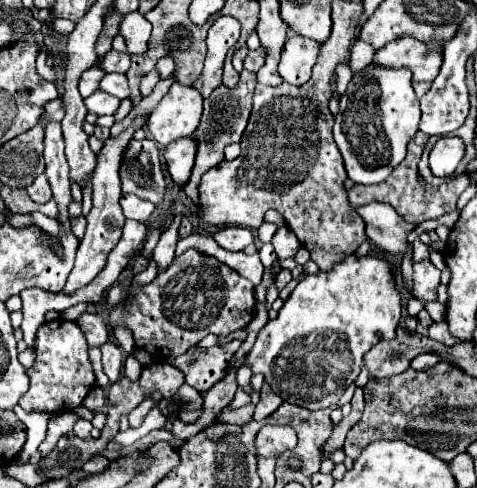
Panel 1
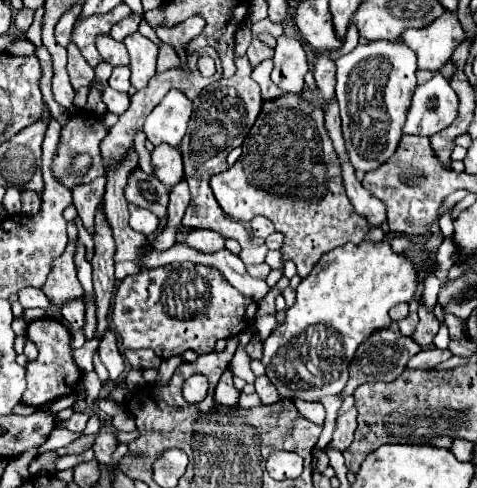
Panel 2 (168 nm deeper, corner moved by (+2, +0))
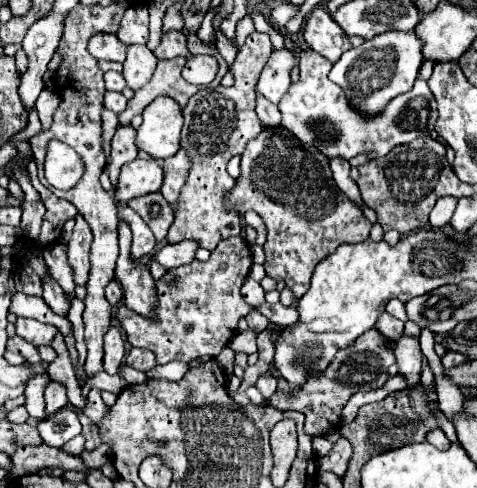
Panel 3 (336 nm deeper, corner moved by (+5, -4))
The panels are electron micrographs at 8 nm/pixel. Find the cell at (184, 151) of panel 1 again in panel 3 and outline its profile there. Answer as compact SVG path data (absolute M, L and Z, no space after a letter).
M132 160L124 164L116 186L116 202L128 202L130 198L158 192L164 182L164 170L158 160Z

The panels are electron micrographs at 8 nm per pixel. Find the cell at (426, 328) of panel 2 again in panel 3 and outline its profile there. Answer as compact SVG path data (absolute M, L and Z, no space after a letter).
M402 336L394 342L394 354L396 364L400 368L400 374L406 376L410 388L420 382L420 370L422 370L422 350L418 338Z

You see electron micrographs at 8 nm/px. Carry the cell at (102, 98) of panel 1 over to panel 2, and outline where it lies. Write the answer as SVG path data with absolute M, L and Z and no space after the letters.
M105 88L103 90L103 102L107 104L109 112L115 114L123 114L129 108L129 94L127 92L115 92L113 88Z

